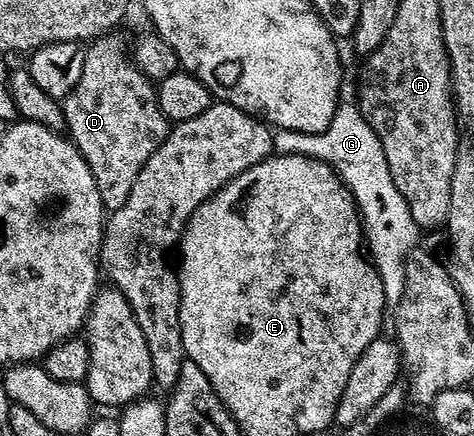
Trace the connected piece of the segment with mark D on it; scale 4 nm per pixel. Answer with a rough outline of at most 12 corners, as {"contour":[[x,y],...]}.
{"contour":[[110,33],[63,100],[102,208],[127,196],[171,124]]}

